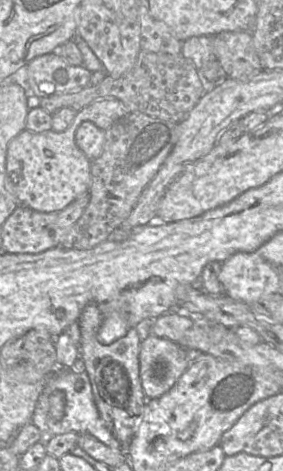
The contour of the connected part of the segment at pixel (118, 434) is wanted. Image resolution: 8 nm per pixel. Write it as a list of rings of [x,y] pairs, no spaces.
[[[95,303],[87,304],[78,319],[80,330],[79,358],[85,366],[99,414],[109,431],[120,442],[124,452],[130,444],[139,423],[139,417],[147,402],[139,374],[139,353],[142,339],[133,328],[114,343],[104,345],[98,340],[103,321]]]

